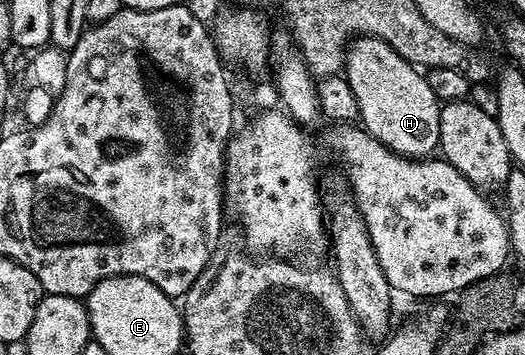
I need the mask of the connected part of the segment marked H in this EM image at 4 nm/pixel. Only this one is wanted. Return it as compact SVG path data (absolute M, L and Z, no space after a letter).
M357 36L345 51L343 77L355 92L360 125L387 149L403 158L424 160L440 147L439 112L442 103L431 92L428 77L381 38Z

